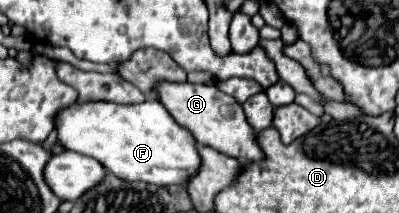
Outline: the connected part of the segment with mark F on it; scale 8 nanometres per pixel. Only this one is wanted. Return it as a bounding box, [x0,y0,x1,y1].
[55,100,199,186]

